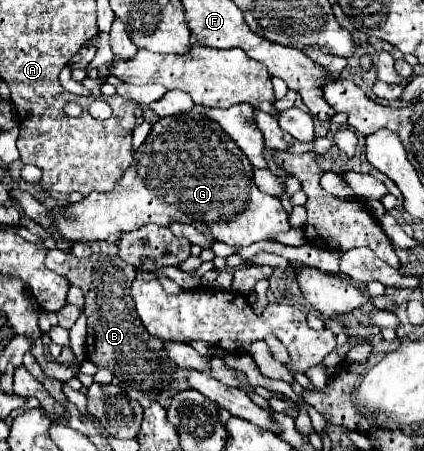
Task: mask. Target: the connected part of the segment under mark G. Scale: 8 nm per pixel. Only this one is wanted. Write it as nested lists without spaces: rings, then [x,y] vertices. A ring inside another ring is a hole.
[[[196,105],[188,113],[162,117],[152,125],[152,131],[146,137],[144,145],[134,151],[132,165],[122,173],[112,191],[92,193],[80,203],[66,207],[64,213],[54,209],[50,215],[54,217],[58,233],[72,241],[110,239],[114,235],[140,229],[148,223],[168,227],[172,221],[178,221],[196,227],[200,233],[214,235],[216,241],[222,241],[226,245],[246,247],[262,239],[272,239],[274,235],[286,233],[290,229],[288,213],[284,211],[280,199],[260,193],[260,189],[254,185],[252,175],[254,169],[246,155],[242,155],[242,149],[212,119],[206,119],[204,107]]]

